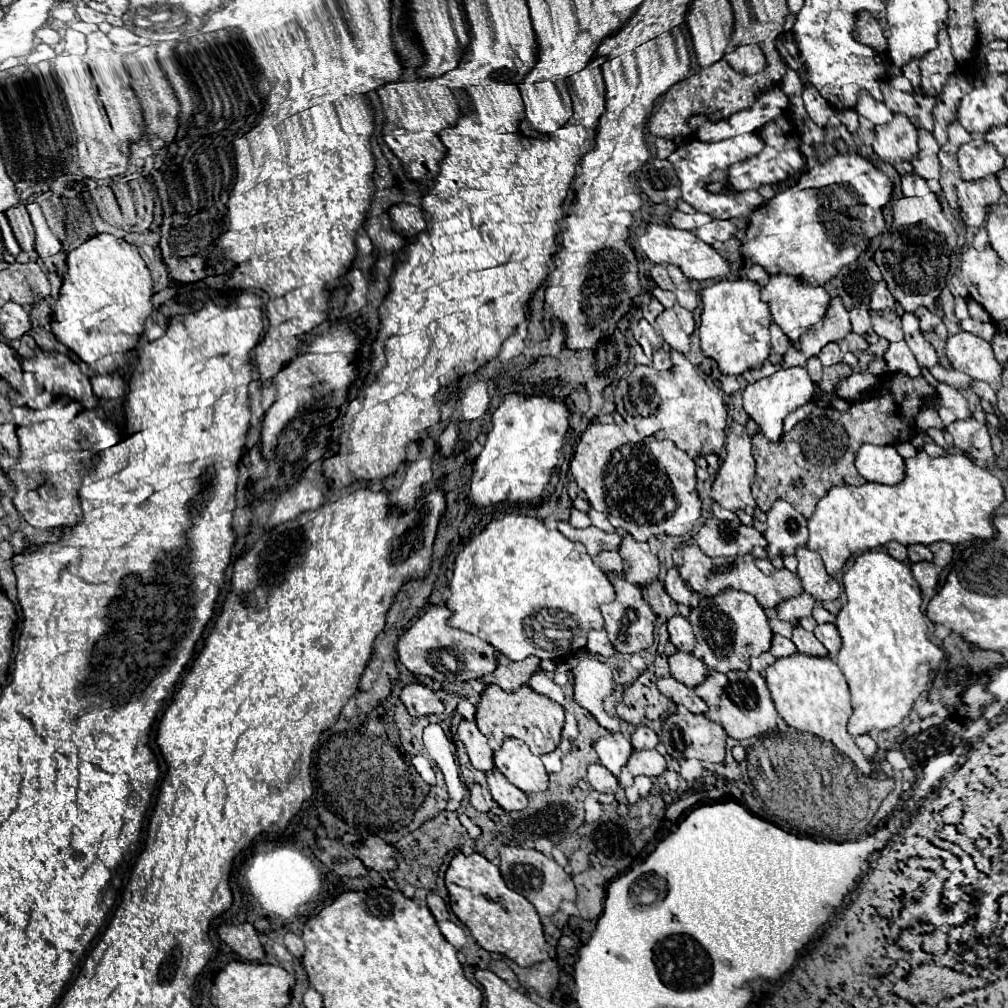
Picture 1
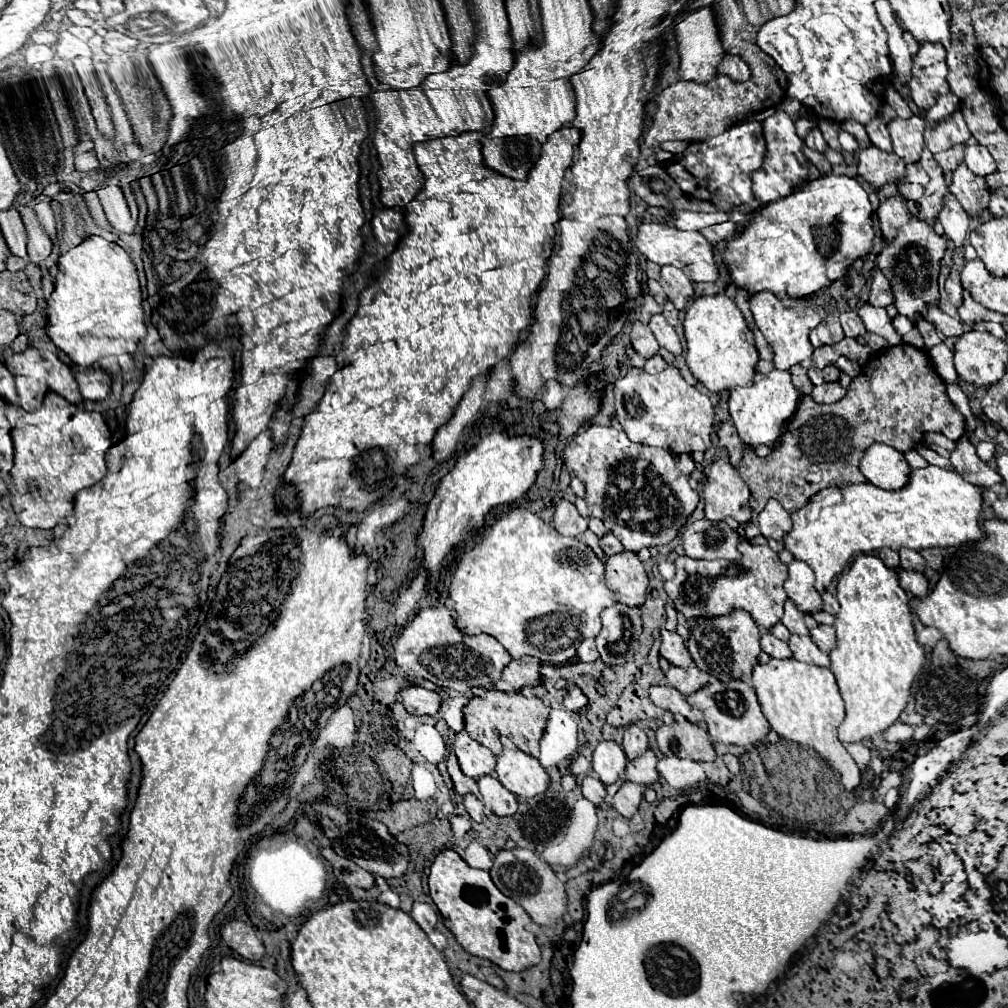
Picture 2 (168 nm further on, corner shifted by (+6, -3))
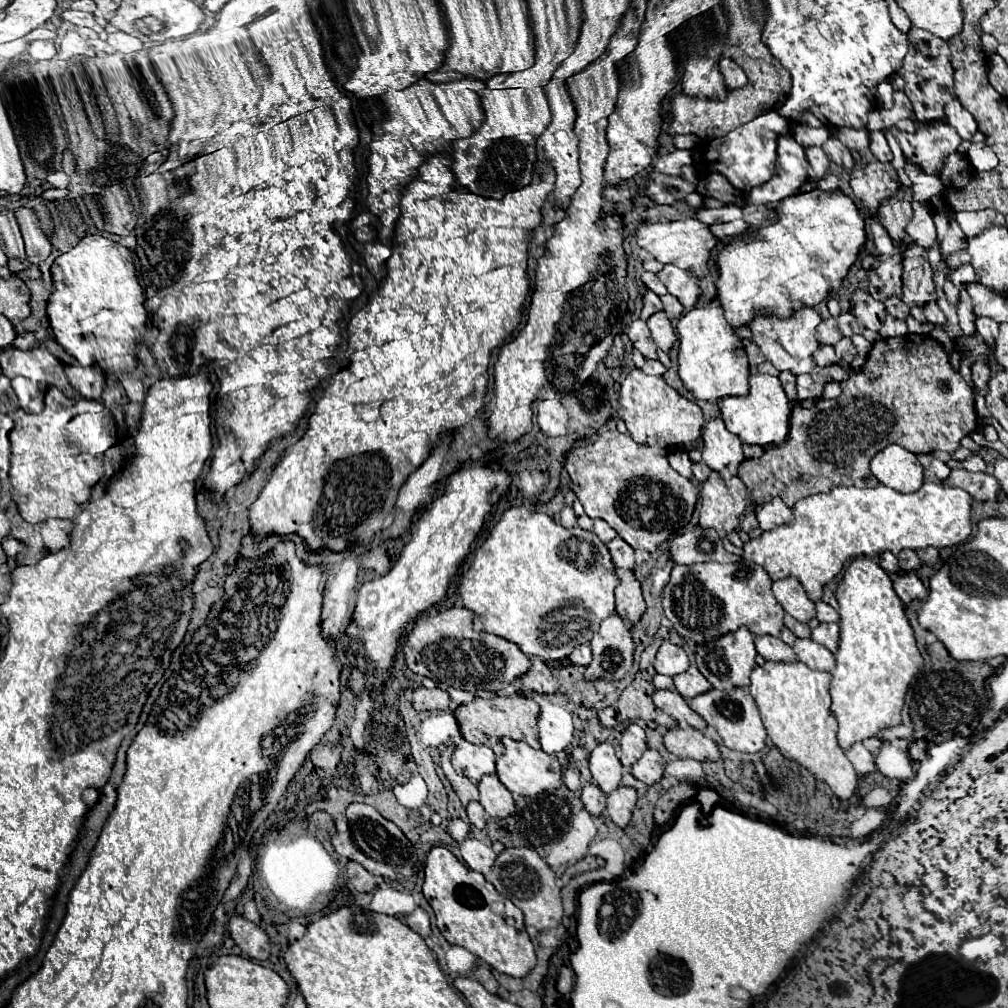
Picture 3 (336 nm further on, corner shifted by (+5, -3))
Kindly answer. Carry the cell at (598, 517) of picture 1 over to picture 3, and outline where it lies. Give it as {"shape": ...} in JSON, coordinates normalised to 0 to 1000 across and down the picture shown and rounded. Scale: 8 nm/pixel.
{"shape":[[[592,515],[590,517],[590,531],[598,537],[598,539],[604,539],[606,535],[610,535],[612,533],[612,529],[610,529],[610,525],[602,519],[602,517],[598,517],[598,515]]]}

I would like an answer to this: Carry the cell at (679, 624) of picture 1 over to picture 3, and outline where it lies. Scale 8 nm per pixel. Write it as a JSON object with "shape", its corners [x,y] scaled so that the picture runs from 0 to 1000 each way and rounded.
{"shape":[[[658,636],[654,646],[652,646],[652,654],[650,654],[650,666],[670,672],[678,666],[682,666],[684,662],[684,654],[680,650],[680,646],[672,640],[668,640],[666,636]]]}

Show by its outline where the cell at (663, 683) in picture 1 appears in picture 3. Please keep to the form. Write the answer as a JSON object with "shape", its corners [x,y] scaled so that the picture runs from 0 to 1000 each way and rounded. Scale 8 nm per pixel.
{"shape":[[[650,686],[648,688],[648,697],[660,705],[662,709],[666,709],[672,715],[680,715],[682,719],[699,725],[701,717],[682,699],[682,695],[672,688],[672,686]]]}

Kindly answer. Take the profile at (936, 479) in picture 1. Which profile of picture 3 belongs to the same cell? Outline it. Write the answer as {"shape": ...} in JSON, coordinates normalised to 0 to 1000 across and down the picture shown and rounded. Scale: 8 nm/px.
{"shape":[[[918,475],[916,483],[904,491],[892,489],[884,483],[870,481],[866,485],[850,485],[850,483],[828,483],[822,489],[803,491],[787,501],[789,515],[783,521],[769,523],[765,527],[757,527],[753,533],[743,535],[737,541],[737,555],[755,561],[765,576],[789,572],[797,580],[801,592],[805,596],[813,596],[816,592],[816,580],[822,578],[838,561],[838,557],[846,553],[866,553],[876,547],[884,547],[890,551],[894,545],[914,545],[914,543],[943,543],[955,539],[963,531],[963,497],[959,487],[949,483],[938,483],[930,477]]]}

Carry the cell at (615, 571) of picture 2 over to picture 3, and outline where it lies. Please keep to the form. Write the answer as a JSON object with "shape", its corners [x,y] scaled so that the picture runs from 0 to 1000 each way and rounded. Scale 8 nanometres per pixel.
{"shape":[[[612,564],[614,580],[610,584],[610,598],[612,598],[612,610],[618,614],[622,622],[628,622],[634,618],[636,610],[640,608],[640,596],[636,590],[636,580],[628,566]]]}

